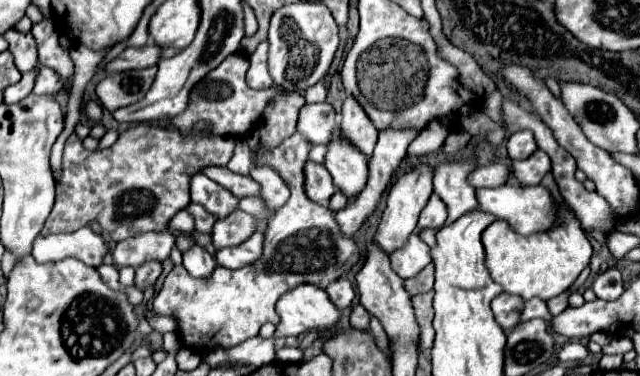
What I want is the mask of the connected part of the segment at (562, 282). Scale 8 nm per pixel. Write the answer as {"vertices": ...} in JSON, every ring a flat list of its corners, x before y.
{"vertices":[[557,205,555,223,549,231,533,233,529,237,517,233,505,221,493,221,483,231,483,245,487,253,487,267,495,283,503,287,503,291,523,297,525,301,531,297,541,297,543,301,563,293,569,285,579,277,579,273,589,265,591,259,591,243,581,229,575,213,567,205]]}

